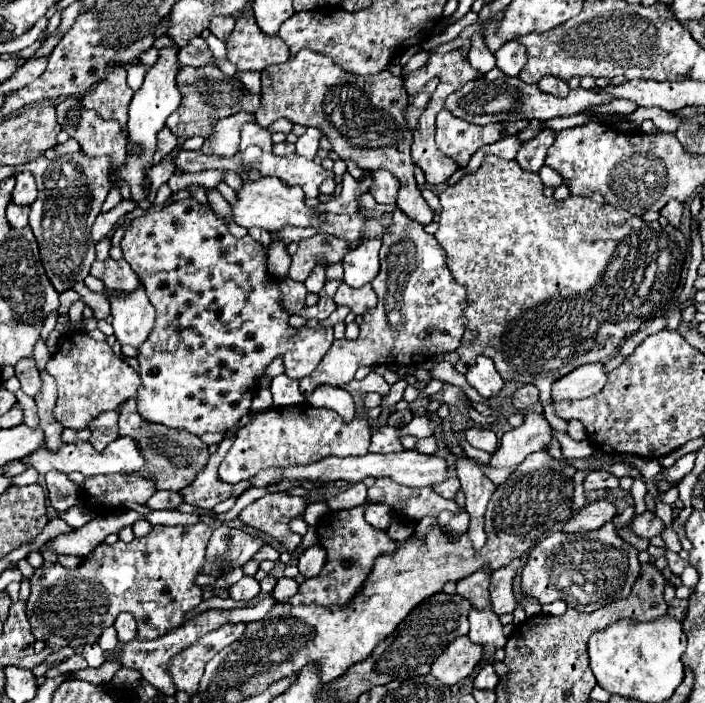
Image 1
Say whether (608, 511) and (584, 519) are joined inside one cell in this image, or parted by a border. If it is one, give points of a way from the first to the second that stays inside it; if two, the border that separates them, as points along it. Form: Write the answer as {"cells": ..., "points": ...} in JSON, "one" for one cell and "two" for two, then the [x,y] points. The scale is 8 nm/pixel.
{"cells":"one","points":[[597,519]]}

